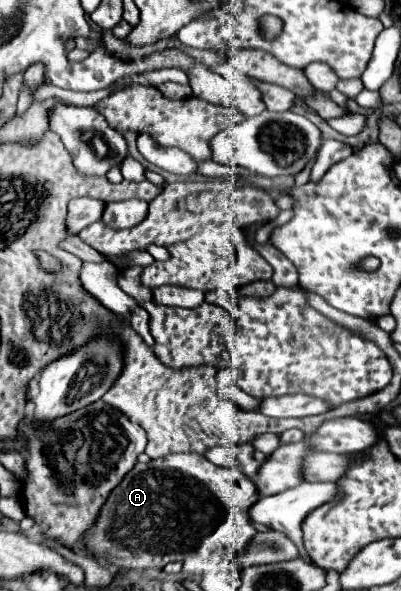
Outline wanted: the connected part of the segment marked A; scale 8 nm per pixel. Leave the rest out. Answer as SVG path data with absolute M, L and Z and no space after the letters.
M195 452L169 454L147 464L137 462L107 498L99 520L87 538L87 544L99 562L127 570L163 568L169 562L179 562L189 550L199 548L203 540L207 540L207 550L243 552L243 544L247 544L247 540L251 540L251 536L257 532L249 518L249 508L257 500L259 490L251 478L243 476L241 472L215 466L205 456Z

